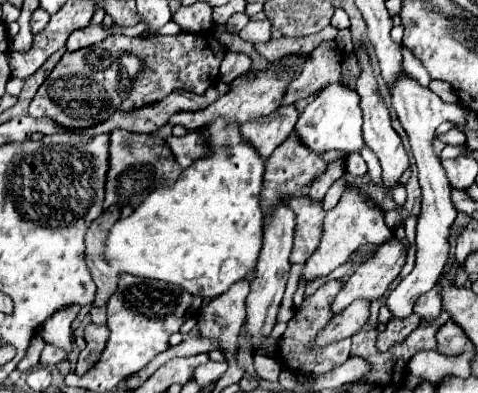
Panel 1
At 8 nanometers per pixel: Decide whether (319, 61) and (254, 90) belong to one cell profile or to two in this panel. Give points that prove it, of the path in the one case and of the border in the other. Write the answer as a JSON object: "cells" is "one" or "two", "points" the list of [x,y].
{"cells":"two","points":[[281,106],[282,97],[288,85],[295,79],[301,66],[303,66],[303,62]]}

